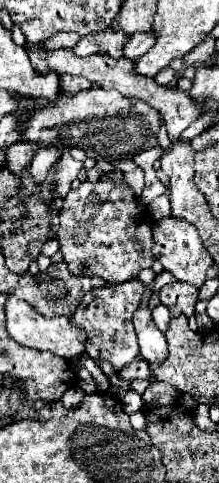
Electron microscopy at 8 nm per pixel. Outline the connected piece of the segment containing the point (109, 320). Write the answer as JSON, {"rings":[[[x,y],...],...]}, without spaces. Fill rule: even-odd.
{"rings":[[[131,278],[121,284],[105,284],[93,288],[81,298],[75,314],[71,316],[71,324],[87,334],[85,354],[97,366],[101,366],[101,362],[109,362],[115,368],[115,372],[119,372],[137,358],[139,342],[131,318],[133,312],[139,308],[141,296],[143,296],[143,282],[139,278]]]}

